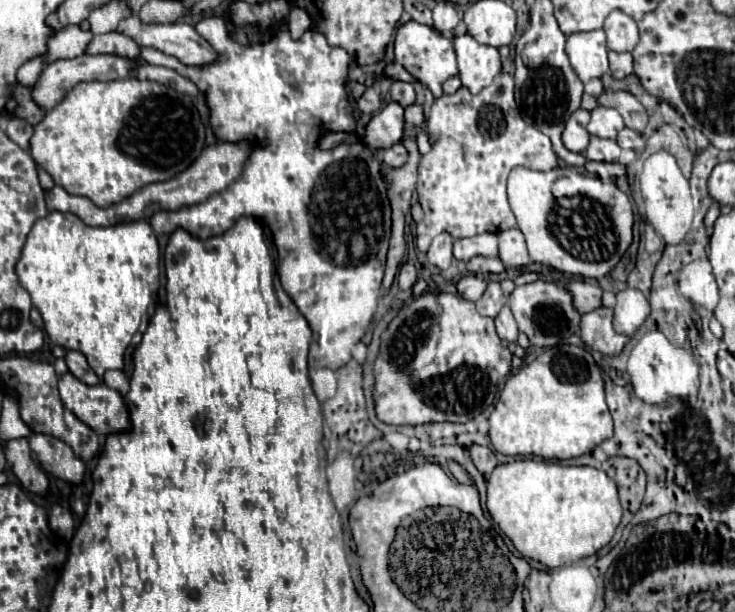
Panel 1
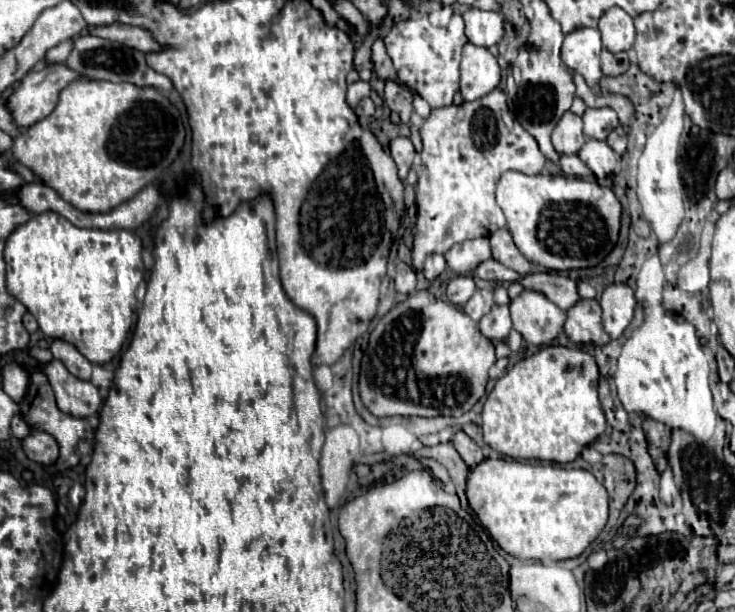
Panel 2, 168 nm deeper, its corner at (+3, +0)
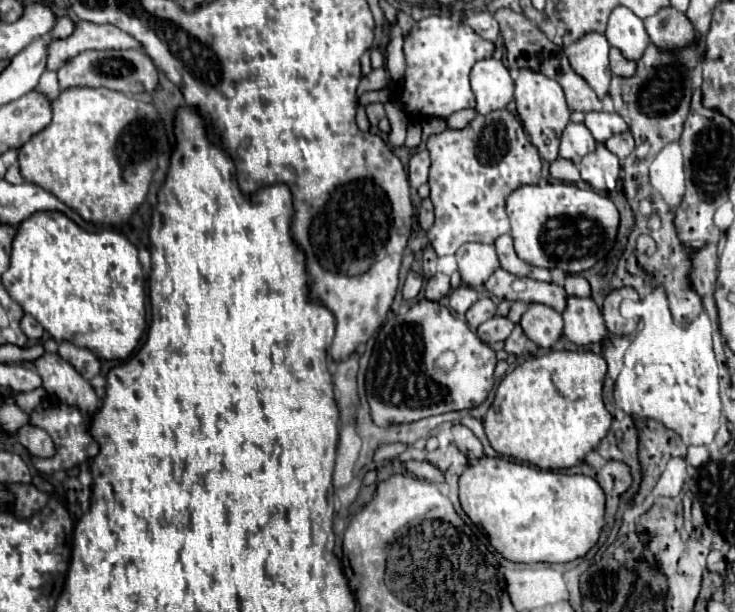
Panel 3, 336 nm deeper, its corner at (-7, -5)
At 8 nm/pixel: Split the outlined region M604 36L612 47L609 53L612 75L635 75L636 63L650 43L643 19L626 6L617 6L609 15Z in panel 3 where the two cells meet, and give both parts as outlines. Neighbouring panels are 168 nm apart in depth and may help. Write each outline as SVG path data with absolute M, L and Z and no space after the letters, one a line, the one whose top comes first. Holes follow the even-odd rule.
M617 6L609 15L604 33L611 47L637 63L650 43L642 18L633 14L626 6Z
M610 48L609 63L614 76L631 77L635 75L637 69L635 61L627 60L618 48Z

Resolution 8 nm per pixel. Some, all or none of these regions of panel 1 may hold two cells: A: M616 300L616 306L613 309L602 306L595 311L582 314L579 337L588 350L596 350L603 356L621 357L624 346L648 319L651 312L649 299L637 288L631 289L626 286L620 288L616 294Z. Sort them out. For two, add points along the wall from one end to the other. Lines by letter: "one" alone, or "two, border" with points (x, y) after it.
A: two, border (613, 309), (613, 328), (630, 338)

